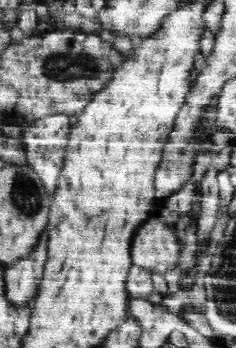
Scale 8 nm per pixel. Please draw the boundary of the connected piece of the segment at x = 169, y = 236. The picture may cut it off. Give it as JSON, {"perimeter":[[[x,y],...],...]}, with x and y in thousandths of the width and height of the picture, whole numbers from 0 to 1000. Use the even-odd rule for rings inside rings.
{"perimeter":[[[661,615],[589,649],[555,693],[551,741],[559,761],[691,793],[716,773],[750,767],[754,727],[758,704],[733,672],[733,652],[725,658],[703,652]]]}

